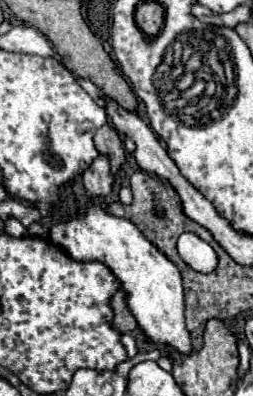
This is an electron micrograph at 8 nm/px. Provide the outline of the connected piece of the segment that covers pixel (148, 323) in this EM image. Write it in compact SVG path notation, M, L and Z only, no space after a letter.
M86 206L84 216L70 218L68 222L60 222L50 230L50 240L60 246L68 256L72 256L78 262L102 262L114 278L120 282L120 290L126 294L126 306L134 314L138 328L146 336L148 342L152 344L164 344L172 346L180 354L190 354L192 344L190 344L190 334L184 324L184 288L182 288L182 276L178 268L150 242L146 236L130 222L122 220L116 216L106 214L100 206Z

